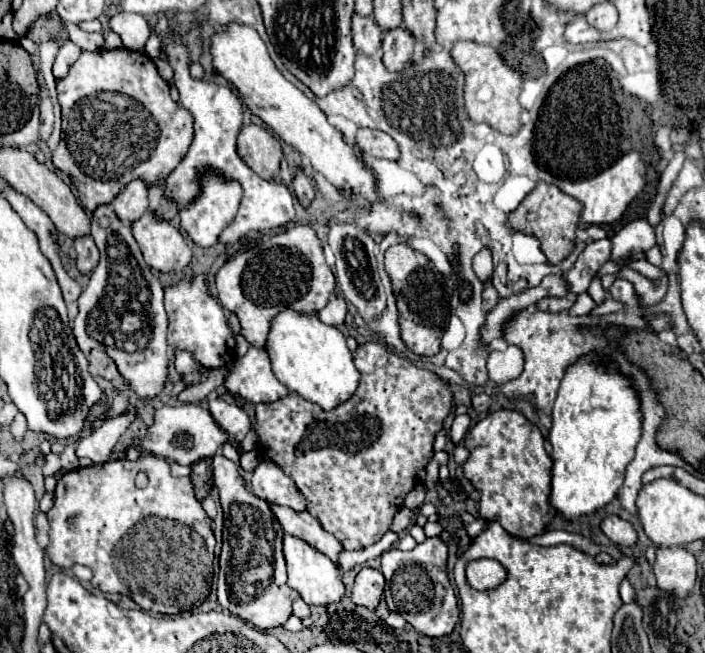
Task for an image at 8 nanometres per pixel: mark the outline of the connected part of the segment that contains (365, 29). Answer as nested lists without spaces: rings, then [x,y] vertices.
[[[353,15],[353,45],[357,53],[375,55],[381,49],[381,29],[377,27],[373,17]]]

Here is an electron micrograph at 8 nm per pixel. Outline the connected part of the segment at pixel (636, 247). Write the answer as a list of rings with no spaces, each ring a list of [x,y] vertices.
[[[647,219],[627,223],[615,237],[611,238],[611,261],[623,261],[631,253],[649,251],[655,245],[655,231]]]

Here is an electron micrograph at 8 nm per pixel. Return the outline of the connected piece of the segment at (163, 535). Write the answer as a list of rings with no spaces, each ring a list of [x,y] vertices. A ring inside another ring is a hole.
[[[141,455],[137,461],[119,459],[101,465],[79,467],[65,473],[57,481],[55,503],[47,511],[47,519],[49,545],[45,551],[49,559],[59,567],[73,567],[75,563],[91,567],[91,583],[101,591],[127,595],[141,609],[167,615],[191,611],[193,607],[199,607],[209,595],[215,547],[211,519],[205,515],[201,503],[195,497],[191,477],[173,477],[169,461],[163,457]],[[139,471],[147,473],[149,477],[147,487],[143,489],[135,487],[135,475]]]

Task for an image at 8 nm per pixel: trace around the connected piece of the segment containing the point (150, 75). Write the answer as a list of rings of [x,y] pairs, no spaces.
[[[125,47],[83,51],[67,77],[57,79],[57,95],[63,111],[63,131],[61,143],[53,151],[53,165],[71,177],[81,203],[91,211],[97,203],[111,203],[125,183],[135,177],[143,177],[147,185],[153,183],[153,179],[169,177],[169,173],[187,155],[193,139],[193,115],[171,99],[169,85],[161,79],[153,59],[145,51],[131,51]]]

